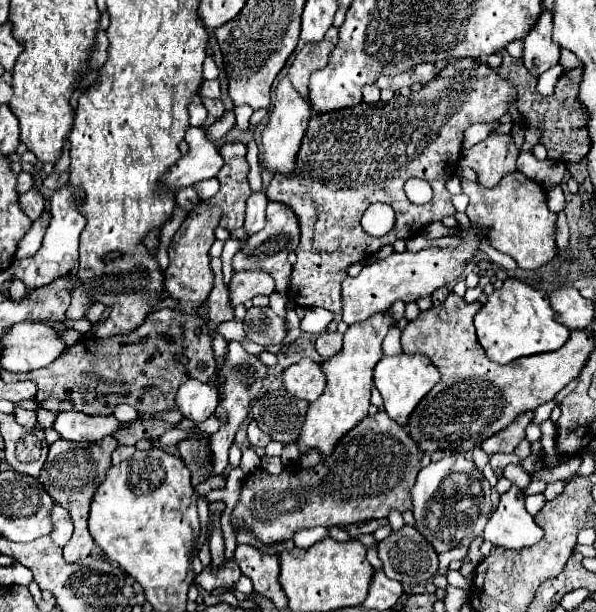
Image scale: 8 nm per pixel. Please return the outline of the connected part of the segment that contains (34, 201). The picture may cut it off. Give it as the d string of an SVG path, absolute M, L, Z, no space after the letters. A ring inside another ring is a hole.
M34 189L34 191L28 191L28 193L20 195L20 209L32 221L38 219L42 215L42 211L44 211L44 197L42 197L42 193L38 189Z

